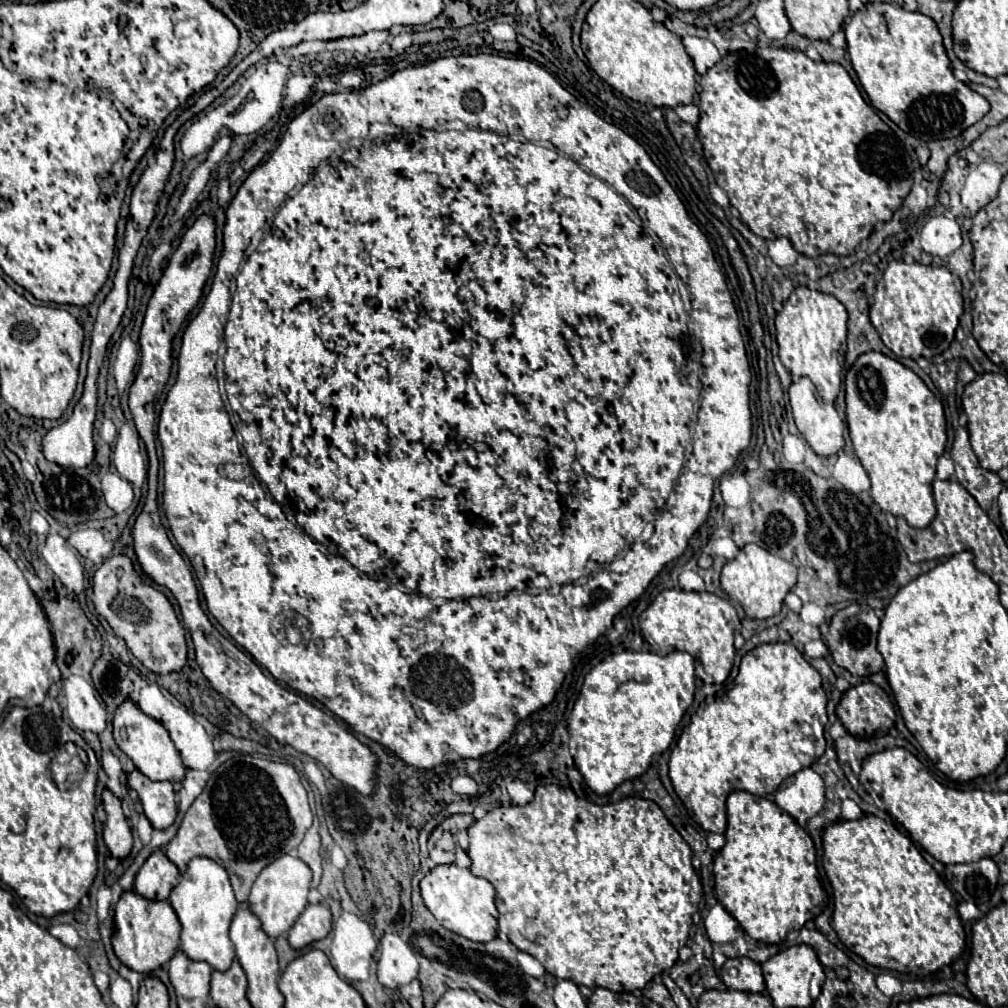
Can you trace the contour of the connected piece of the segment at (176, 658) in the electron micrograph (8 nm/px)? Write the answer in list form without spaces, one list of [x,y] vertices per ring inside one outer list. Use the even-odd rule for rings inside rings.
[[[128,556],[108,558],[94,574],[92,600],[96,612],[110,624],[114,634],[126,642],[132,654],[154,674],[180,672],[186,664],[186,632],[180,626],[172,604],[136,574]]]

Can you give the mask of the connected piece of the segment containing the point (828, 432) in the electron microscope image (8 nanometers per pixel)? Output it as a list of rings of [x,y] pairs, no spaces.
[[[798,378],[796,382],[792,382],[790,390],[788,390],[788,398],[790,398],[790,406],[792,406],[792,416],[796,422],[796,428],[800,430],[800,434],[804,436],[804,440],[808,442],[808,446],[818,454],[818,456],[832,456],[836,452],[840,452],[844,448],[844,422],[838,416],[836,408],[832,404],[826,404],[816,386],[810,382],[810,378]]]

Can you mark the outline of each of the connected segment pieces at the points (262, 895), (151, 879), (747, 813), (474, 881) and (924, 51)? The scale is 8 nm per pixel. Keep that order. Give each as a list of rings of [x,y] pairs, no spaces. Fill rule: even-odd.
[[[292,854],[278,858],[276,862],[272,862],[272,866],[266,866],[260,872],[260,876],[256,878],[252,892],[248,896],[248,904],[250,904],[250,910],[254,912],[254,916],[260,920],[260,926],[268,938],[286,936],[290,932],[296,918],[308,906],[310,880],[312,880],[312,870]]]
[[[154,852],[136,874],[134,890],[148,900],[166,900],[178,880],[180,874],[176,866],[172,866],[162,852]]]
[[[732,792],[726,808],[726,844],[714,858],[716,898],[750,938],[780,944],[788,932],[800,930],[826,906],[826,894],[818,882],[814,842],[790,814],[768,798]]]
[[[456,864],[436,866],[420,880],[422,900],[432,916],[448,930],[472,940],[472,942],[490,942],[498,932],[498,910],[494,906],[496,890],[494,886],[474,876],[468,868],[458,868]]]
[[[872,2],[846,18],[844,32],[852,68],[858,74],[858,80],[864,92],[868,94],[872,106],[884,112],[904,132],[920,140],[954,138],[960,136],[968,126],[976,124],[988,112],[988,102],[954,78],[950,60],[942,46],[942,36],[936,28],[936,22],[930,16],[924,16],[920,12],[908,12],[892,4]]]

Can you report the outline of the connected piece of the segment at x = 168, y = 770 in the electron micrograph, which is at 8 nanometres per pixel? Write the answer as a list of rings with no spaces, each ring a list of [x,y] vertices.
[[[130,700],[122,702],[116,708],[114,716],[114,740],[118,748],[134,762],[134,766],[148,776],[154,782],[170,780],[170,782],[182,782],[186,768],[180,762],[180,754],[176,754],[176,746],[172,746],[172,740],[168,738],[168,732],[158,722],[152,722],[146,714],[140,714],[138,706]]]

